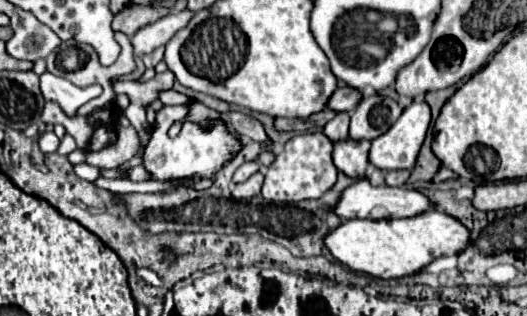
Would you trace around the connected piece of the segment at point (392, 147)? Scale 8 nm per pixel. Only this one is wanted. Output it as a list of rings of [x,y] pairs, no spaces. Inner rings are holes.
[[[413,100],[403,114],[399,116],[399,120],[379,138],[375,138],[371,142],[371,152],[369,152],[369,162],[379,168],[379,170],[411,170],[417,162],[417,154],[421,150],[421,144],[425,140],[425,134],[429,130],[431,124],[431,110],[429,104],[425,100]],[[413,104],[413,106],[411,106]]]

